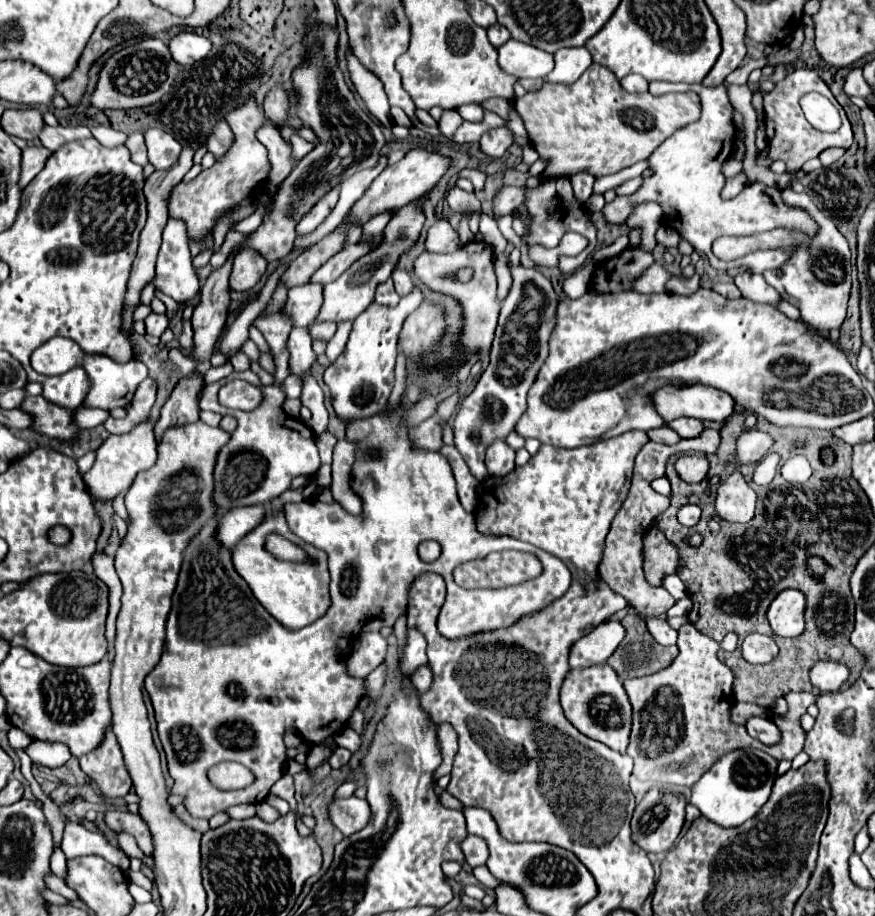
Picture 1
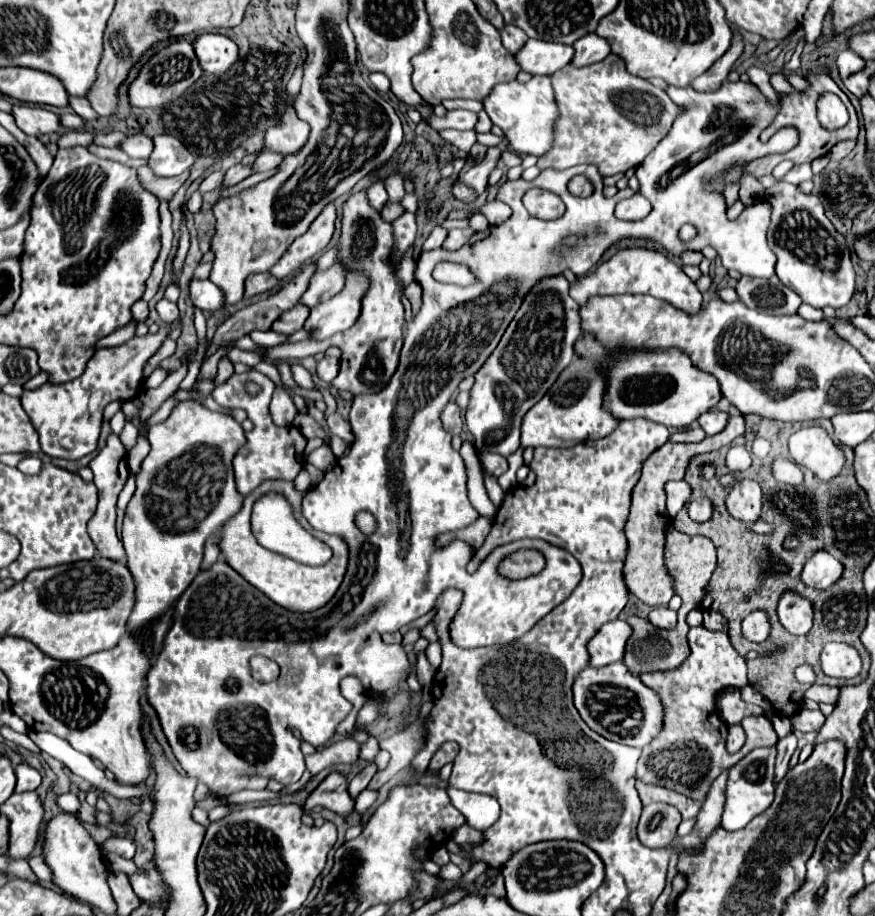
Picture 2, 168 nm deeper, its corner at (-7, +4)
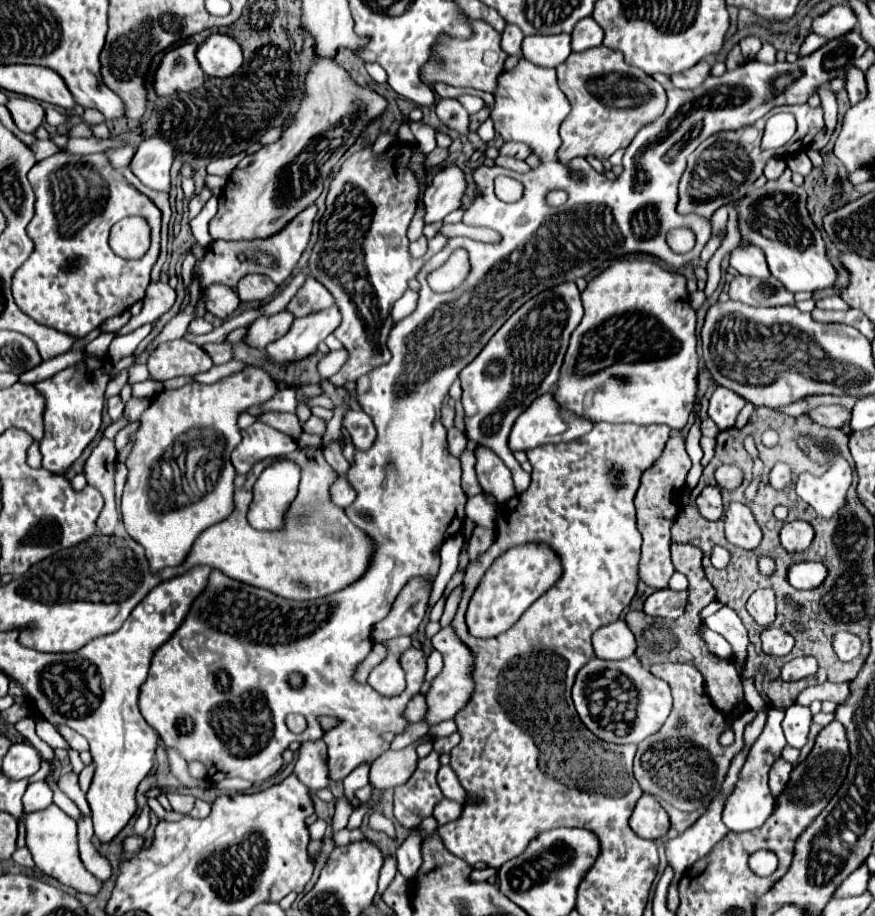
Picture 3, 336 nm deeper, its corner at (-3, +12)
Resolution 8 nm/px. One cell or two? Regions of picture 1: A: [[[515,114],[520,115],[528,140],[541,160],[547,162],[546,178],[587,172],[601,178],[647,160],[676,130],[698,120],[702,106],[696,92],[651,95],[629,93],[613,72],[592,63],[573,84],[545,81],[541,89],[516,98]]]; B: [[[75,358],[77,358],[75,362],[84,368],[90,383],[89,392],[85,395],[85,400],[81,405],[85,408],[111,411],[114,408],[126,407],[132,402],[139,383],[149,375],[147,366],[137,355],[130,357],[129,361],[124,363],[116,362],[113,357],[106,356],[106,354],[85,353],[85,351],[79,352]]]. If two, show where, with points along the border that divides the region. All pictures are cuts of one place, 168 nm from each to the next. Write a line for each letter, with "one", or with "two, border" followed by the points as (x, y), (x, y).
A: one
B: one

